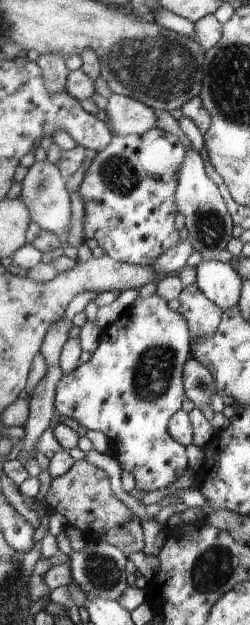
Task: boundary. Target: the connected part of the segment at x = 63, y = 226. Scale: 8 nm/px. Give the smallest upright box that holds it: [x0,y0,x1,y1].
[19,160,71,246]

